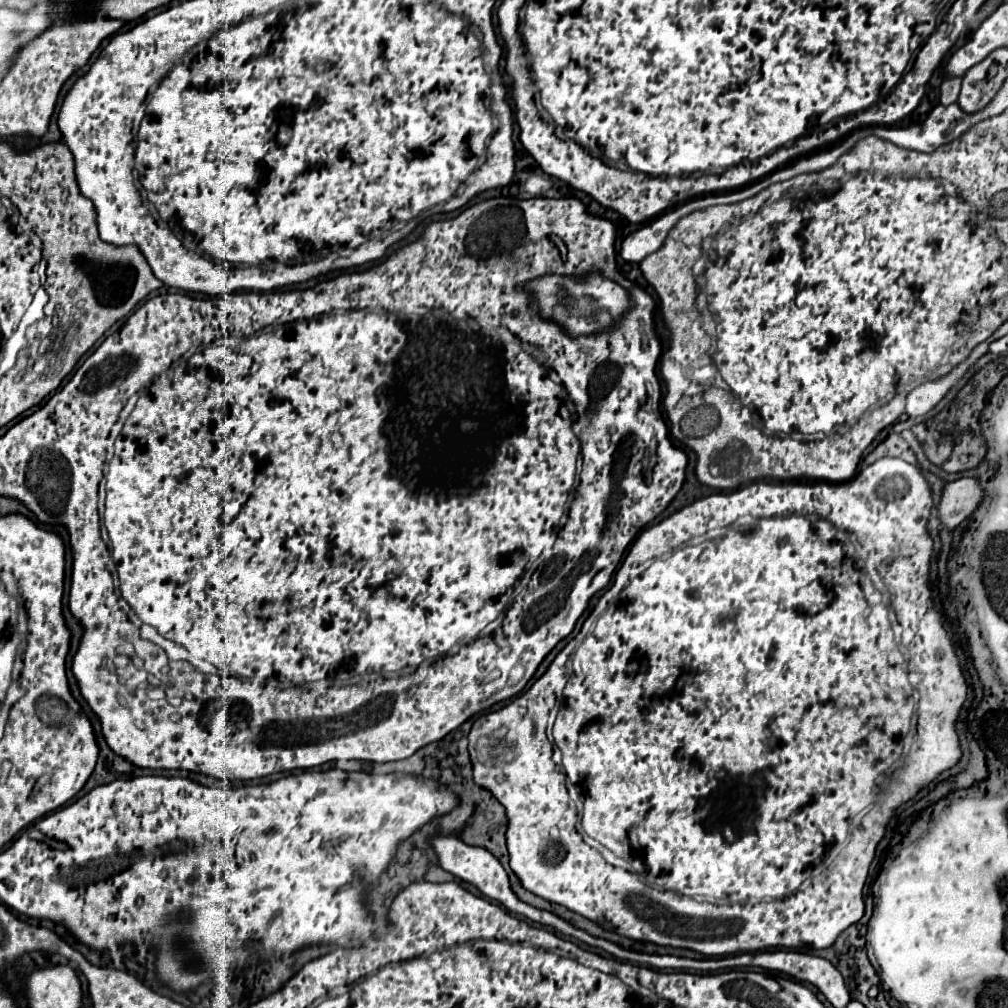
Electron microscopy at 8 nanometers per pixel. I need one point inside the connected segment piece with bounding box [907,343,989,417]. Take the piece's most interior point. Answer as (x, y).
(921, 400)

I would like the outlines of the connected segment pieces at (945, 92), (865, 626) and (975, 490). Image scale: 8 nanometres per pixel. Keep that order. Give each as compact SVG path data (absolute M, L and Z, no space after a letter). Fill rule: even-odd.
M945 79L943 85L941 85L941 103L943 105L951 105L957 101L957 95L959 95L959 89L961 89L961 79Z
M883 457L883 459L879 459L879 461L875 461L875 463L873 463L873 465L869 465L869 467L865 467L865 469L863 469L863 471L859 471L859 473L857 473L857 475L855 475L855 477L853 477L853 479L849 479L849 481L843 481L843 483L825 483L825 481L817 481L817 483L766 483L766 482L763 482L763 481L757 481L757 482L760 482L760 483L752 483L752 484L749 484L749 485L746 485L746 486L745 486L745 487L742 487L742 488L739 488L739 489L738 489L738 490L737 490L737 491L733 491L733 492L731 492L731 493L727 493L727 494L725 494L725 493L721 493L721 492L718 492L718 493L714 493L714 494L712 494L712 495L710 495L710 496L707 496L707 497L704 497L704 498L701 498L701 499L698 499L698 500L696 500L696 501L695 501L695 502L693 502L693 503L692 503L692 504L690 504L690 505L688 505L688 506L686 506L686 507L684 507L684 508L682 508L682 509L681 509L681 510L679 510L679 511L677 511L677 512L676 512L676 513L674 513L674 514L672 514L672 515L671 515L671 516L669 516L669 517L668 517L668 518L666 518L666 519L665 519L665 520L663 520L663 521L662 521L662 522L660 522L660 523L659 523L659 524L657 524L657 525L653 525L653 526L651 526L651 527L649 527L649 528L646 528L646 529L645 529L645 530L643 530L643 531L642 531L642 532L641 532L641 533L640 533L640 534L639 534L639 535L638 535L638 537L637 537L637 539L636 539L636 540L635 540L635 541L634 541L634 542L633 542L633 544L632 544L632 545L631 545L631 547L630 547L630 549L629 549L629 551L628 551L628 552L629 552L629 553L628 553L628 554L627 554L627 555L626 555L626 557L625 557L625 558L624 558L624 560L623 560L623 562L622 562L622 564L621 564L621 566L620 566L620 567L619 567L619 568L618 568L618 569L617 569L617 571L616 571L616 573L615 573L615 575L614 575L614 581L615 581L615 582L614 582L614 583L613 583L613 585L612 585L612 586L611 586L611 587L610 587L610 588L609 588L609 590L608 590L608 591L606 591L606 592L605 592L605 594L604 594L604 595L603 595L603 596L602 596L602 597L601 597L601 598L600 598L600 599L599 599L599 601L598 601L598 603L597 603L597 604L596 604L596 606L595 606L595 607L594 607L594 608L593 608L593 610L592 610L592 612L591 612L591 613L590 613L590 615L589 615L589 616L588 616L588 618L587 618L587 619L586 619L586 621L585 621L585 622L584 622L584 624L583 624L583 626L582 626L582 629L581 629L581 632L579 632L579 633L578 633L578 635L577 635L577 636L576 636L576 637L575 637L575 638L574 638L574 639L573 639L573 640L571 640L571 641L570 641L570 642L569 642L569 643L568 643L568 644L567 644L567 646L566 646L566 647L565 647L565 648L564 648L564 649L563 649L563 650L562 650L562 651L561 651L561 652L560 652L560 653L559 653L559 654L558 654L558 655L557 655L557 656L556 656L556 658L555 658L555 659L554 659L554 661L553 661L553 662L552 662L552 663L551 663L551 665L550 665L550 666L549 666L549 668L548 668L548 670L547 670L547 671L546 671L546 672L545 672L545 673L544 673L544 674L543 674L543 675L542 675L542 676L541 676L541 677L540 677L540 678L539 678L539 679L538 679L538 680L537 680L537 681L536 681L536 682L535 682L535 683L534 683L534 684L533 684L533 685L532 685L532 686L531 686L531 688L530 688L530 689L529 689L529 690L528 690L528 691L526 691L526 693L523 693L523 695L519 695L519 697L515 697L515 699L513 699L513 701L511 701L511 703L507 703L507 705L505 705L505 707L501 707L501 709L497 709L497 711L489 711L489 713L483 713L483 715L481 715L481 717L477 717L477 719L475 719L475 723L473 723L473 727L471 727L471 731L469 731L469 735L467 735L467 739L469 739L469 745L467 745L467 749L469 749L469 757L471 757L471 765L473 765L473 783L475 783L475 785L479 785L479 787L483 787L483 789L487 789L487 791L489 791L489 793L491 793L491 795L493 795L493 797L495 797L495 799L497 799L497 801L499 801L499 803L501 803L501 805L503 805L503 807L505 807L505 815L507 815L507 821L509 821L509 823L507 823L507 849L509 849L509 867L511 867L511 869L513 869L513 873L515 873L515 875L517 875L517 877L519 877L519 881L521 881L521 885L523 885L523 887L525 887L525 889L527 889L527 891L531 891L531 893L535 893L535 895L539 895L539 897L543 897L543 899L547 899L547 901L553 901L553 903L559 903L559 905L563 905L563 907L567 907L567 909L571 909L571 911L575 911L575 913L579 913L579 915L583 915L583 917L587 917L587 919L591 919L591 921L595 921L595 923L599 923L599 925L601 925L601 927L603 927L603 929L609 929L609 931L617 931L617 929L619 929L619 935L625 935L625 937L629 937L629 939L635 939L635 941L649 941L649 943L655 943L655 945L665 945L665 947L667 947L667 945L669 945L669 947L679 947L679 949L691 949L691 951L697 951L697 953L701 953L701 955L705 955L705 957L725 957L725 955L735 955L735 953L755 953L755 952L756 952L756 951L762 951L762 950L763 950L763 949L771 949L771 948L773 948L773 949L777 949L777 948L778 948L778 947L779 947L779 948L784 948L784 949L801 949L801 947L811 947L811 949L827 949L827 947L831 947L831 945L833 945L833 943L835 943L835 939L837 939L837 937L839 937L839 935L841 935L841 933L843 933L843 931L845 931L845 929L847 929L847 927L849 927L849 925L853 925L853 923L857 923L857 921L859 921L859 919L861 919L861 917L863 917L863 909L865 909L865 903L863 903L863 885L865 885L865 881L867 881L867 873L869 873L869 868L870 868L870 865L871 865L871 863L873 863L873 857L875 857L875 849L877 849L877 845L879 845L879 841L881 841L881 839L883 839L883 835L885 835L885 825L887 825L887 821L889 821L889 819L891 819L891 817L893 817L893 815L895 815L895 811L897 811L897 809L899 809L899 807L901 807L901 805L903 805L903 803L907 803L907 801L911 801L911 799L913 799L913 797L915 797L915 795L917 795L917 793L919 793L919 791L921 791L921 789L923 789L923 787L927 787L927 785L929 785L929 783L931 783L931 781L933 781L933 779L935 779L935 777L937 777L937 775L941 775L941 773L943 773L943 771L947 771L947 769L951 769L951 767L955 767L955 765L957 765L957 763L959 763L959 759L961 759L961 755L963 755L963 751L961 751L961 745L959 745L959 735L957 735L957 729L955 729L955 723L957 723L957 719L959 719L959 713L961 713L961 709L963 709L963 703L965 703L965 699L967 699L967 681L965 681L965 677L963 677L963 671L961 671L961 665L959 665L959 657L957 657L957 651L955 651L955 643L953 643L953 639L951 639L951 635L949 635L949 631L947 631L947 629L945 629L945 627L943 627L943 623L942 623L942 621L941 621L941 613L939 613L939 611L937 611L937 609L935 609L935 607L933 607L933 595L931 595L931 587L929 587L929 559L931 559L931 553L933 553L933 539L931 539L931 537L929 537L929 533L927 533L927 521L929 521L929 515L931 515L931 507L933 507L933 495L931 495L931 487L929 487L929 483L927 483L927 481L925 481L925 477L923 477L923 475L921 475L921 471L919 471L919 469L917 469L917 467L915 467L915 465L911 465L911 463L905 463L905 461L903 461L903 459L897 459L897 457ZM843 529L847 529L847 531L849 531L849 533L855 533L855 535L857 535L857 537L859 537L859 543L861 543L861 545L863 545L863 547L865 547L865 549L869 549L869 559L871 559L871 561L873 561L873 563L877 563L877 565L879 565L879 567L877 567L877 571L879 571L879 575L881 575L881 579L883 579L883 583L885 583L885 585L887 585L887 587L889 587L889 591L891 591L891 595L893 595L893 609L895 609L895 611L897 611L897 615L896 615L896 618L897 618L897 617L899 617L899 621L898 621L898 619L897 619L897 628L894 628L894 612L895 612L895 611L894 611L894 610L893 610L893 609L892 609L892 607L891 607L891 610L890 610L890 614L889 614L889 611L887 611L887 607L885 607L885 605L883 605L883 597L881 597L881 593L879 593L879 589L877 589L877 587L875 587L875 585L873 585L873 581L871 581L871 577L869 577L869 573L867 573L867 569L865 569L865 561L863 561L863 559L861 559L861 557L859 557L859 555L857 555L857 551L855 551L855 547L853 547L853 543L851 543L851 539L849 539L849 535L847 535L847 531L843 531ZM555 693L558 693L558 694L559 694L559 695L561 695L561 696L562 696L562 702L561 702L561 704L560 704L560 706L559 706L559 703L558 703L558 701L557 701L557 698L556 698L556 695L555 695ZM551 744L552 744L552 745L554 745L554 750L555 750L555 747L556 747L556 746L557 746L557 747L559 747L559 749L561 749L561 753L563 753L563 767L565 767L565 774L564 774L564 770L562 770L562 769L561 769L561 768L560 768L560 767L559 767L559 766L558 766L558 765L557 765L557 764L555 764L555 763L553 763L553 761L551 761L551 753L553 753L553 754L554 754L554 751L553 751L553 747L551 747ZM591 755L595 755L595 757L601 757L601 761L603 761L603 763L595 763L595 761L591 761ZM566 775L567 775L567 777L579 777L579 785L578 785L578 786L576 786L576 785L573 785L573 784L572 784L572 783L571 783L571 782L570 782L570 781L569 781L569 780L568 780L568 779L567 779L567 777L566 777ZM881 781L885 781L885 783L883 783L883 787L881 787L881 793L879 793L879 799L878 799L878 797L877 797L877 795L878 795L878 794L877 794L877 793L873 793L873 791L874 791L874 790L875 790L875 787L876 787L876 786L877 786L877 785L881 785ZM723 797L731 797L731 799L729 799L729 801L725 801L725 809L727 809L727 807L729 807L729 811L731 811L731 813L729 813L729 811L725 811L725 825L723 825L723 827L721 827L721 829L719 829L719 835L713 835L713 833L709 833L709 831L705 831L705 825L719 825L719 821L723 821ZM639 825L643 825L643 829L647 829L647 833L639 833ZM616 855L617 855L617 857L621 857L621 859L625 859L625 861L629 861L629 863L631 863L631 865L633 865L633 869L634 869L634 872L637 872L637 873L640 873L640 874L641 874L641 873L642 873L642 874L643 874L643 873L644 873L644 874L645 874L645 875L646 875L646 876L647 876L647 877L648 877L648 878L649 878L649 880L648 880L648 881L641 881L641 879L639 879L639 877L637 877L637 875L633 875L633 873L629 873L629 871L623 871L623 869L617 869L617 867L613 867L613 866L616 866ZM827 858L835 858L835 861L832 861L832 862L833 862L833 865L828 865L828 864L827 864L827 863L823 863L823 862L828 862L828 861L826 861L826 859L827 859Z
M963 477L949 483L939 503L939 515L943 525L955 529L961 521L973 515L973 511L983 503L983 499L985 489L975 477Z

